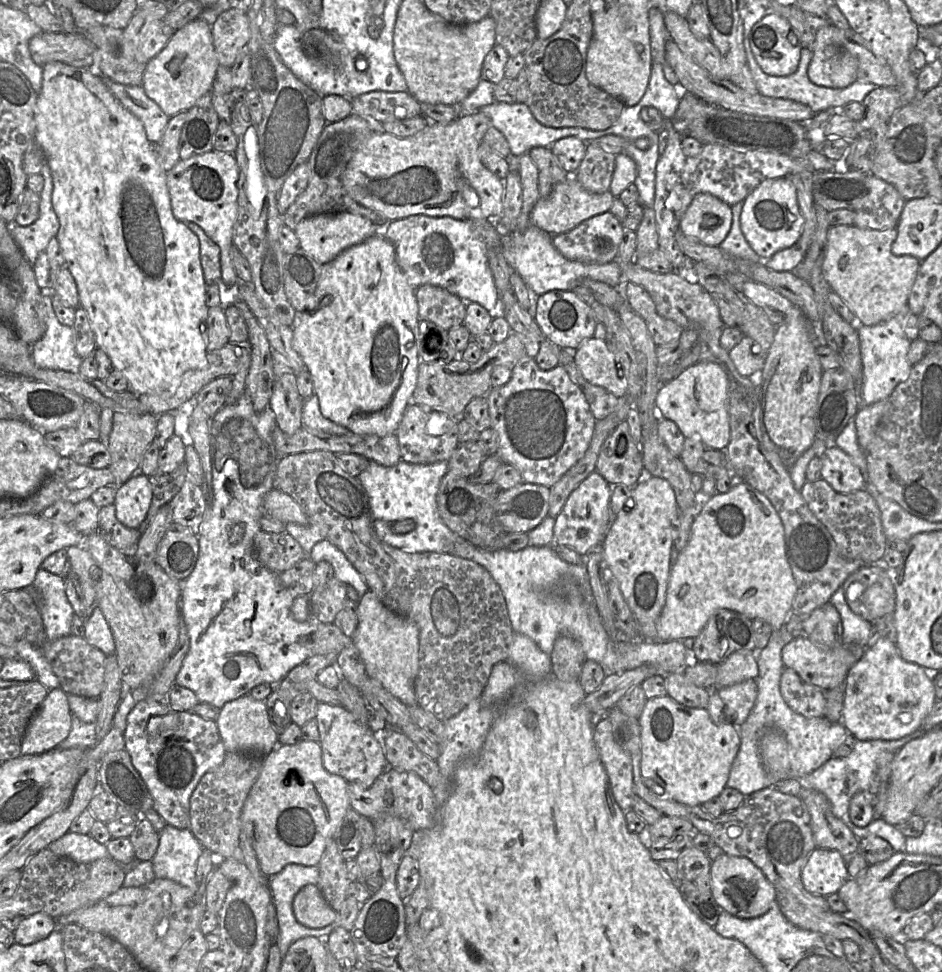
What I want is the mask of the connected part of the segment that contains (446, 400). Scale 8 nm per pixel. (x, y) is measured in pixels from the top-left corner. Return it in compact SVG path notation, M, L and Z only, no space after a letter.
M511 332L503 342L495 343L489 350L484 351L481 358L475 363L462 360L459 357L460 354L449 363L420 361L416 386L408 404L428 406L460 418L472 399L484 397L489 392L492 387L492 372L496 367L505 366L513 369L525 355L526 350L521 338Z

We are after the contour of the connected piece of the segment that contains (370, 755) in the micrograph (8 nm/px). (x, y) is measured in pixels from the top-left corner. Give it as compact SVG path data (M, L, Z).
M318 702L316 720L323 765L328 772L343 777L348 783L353 782L370 787L387 769L388 763L380 736L372 732L368 726L360 723L343 706Z

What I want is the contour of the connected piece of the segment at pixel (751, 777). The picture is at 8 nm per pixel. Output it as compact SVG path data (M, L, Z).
M786 622L778 631L773 631L766 647L758 656L758 676L755 683L758 695L747 720L739 727L740 748L732 764L726 787L734 788L744 796L769 787L776 787L775 780L764 769L760 756L760 741L769 731L781 732L788 742L790 767L787 779L801 779L820 768L833 757L834 750L850 734L843 722L832 723L823 717L806 718L795 713L784 701L780 682L784 671L783 648L794 637L787 631Z

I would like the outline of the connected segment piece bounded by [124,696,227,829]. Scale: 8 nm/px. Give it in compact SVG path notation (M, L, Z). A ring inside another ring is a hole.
M141 696L127 716L127 726L124 729L125 749L131 757L131 762L145 782L154 801L154 809L167 825L178 829L190 827L190 797L201 778L209 771L219 767L227 753L222 742L216 720L206 720L190 711L177 711L166 700L156 700L153 697ZM160 716L163 721L159 725L160 733L149 735L146 731L151 717Z

